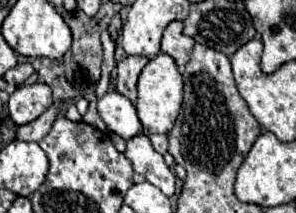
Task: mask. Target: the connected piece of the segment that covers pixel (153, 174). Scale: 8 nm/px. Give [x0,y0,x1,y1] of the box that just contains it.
[125,134,175,196]

